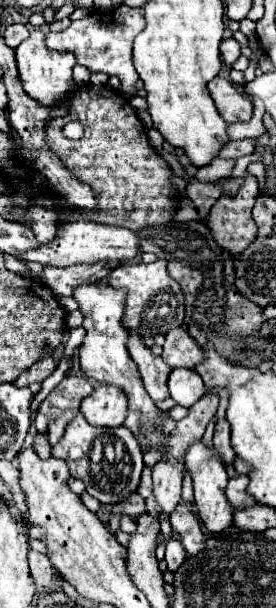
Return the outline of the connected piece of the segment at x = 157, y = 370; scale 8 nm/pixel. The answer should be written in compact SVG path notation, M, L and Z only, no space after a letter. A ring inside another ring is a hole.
M129 332L129 356L133 358L133 362L139 368L143 386L147 390L147 394L159 402L169 398L169 390L167 390L167 376L171 372L171 368L161 360L161 356L153 356L151 350L143 344L143 340L137 336L137 332Z

